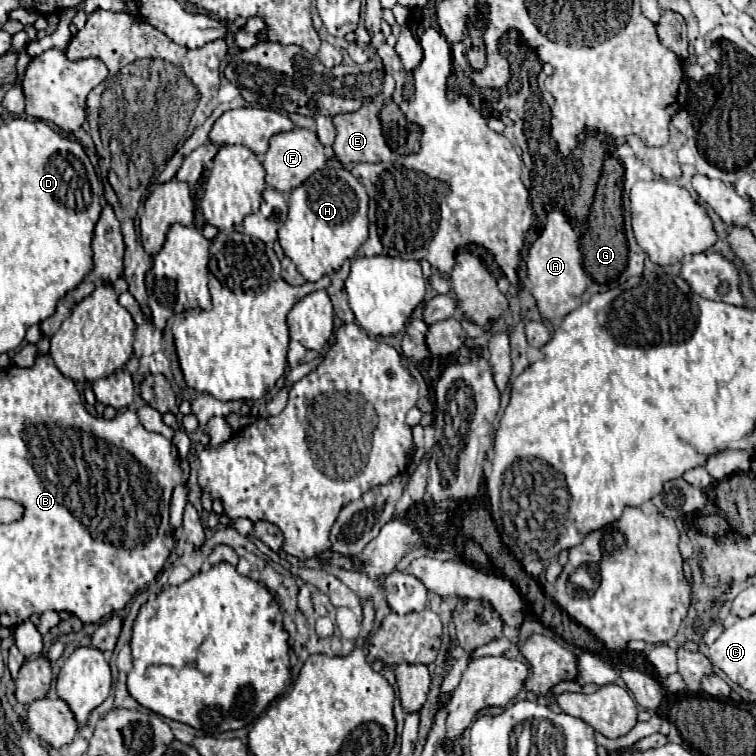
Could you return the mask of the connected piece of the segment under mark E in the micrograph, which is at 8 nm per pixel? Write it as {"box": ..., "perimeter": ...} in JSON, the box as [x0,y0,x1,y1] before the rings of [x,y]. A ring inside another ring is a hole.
{"box":[333,106,397,166],"perimeter":[[[367,106],[351,114],[339,114],[333,118],[337,138],[333,144],[335,156],[343,166],[359,162],[391,162],[397,154],[387,146],[379,116]]]}

